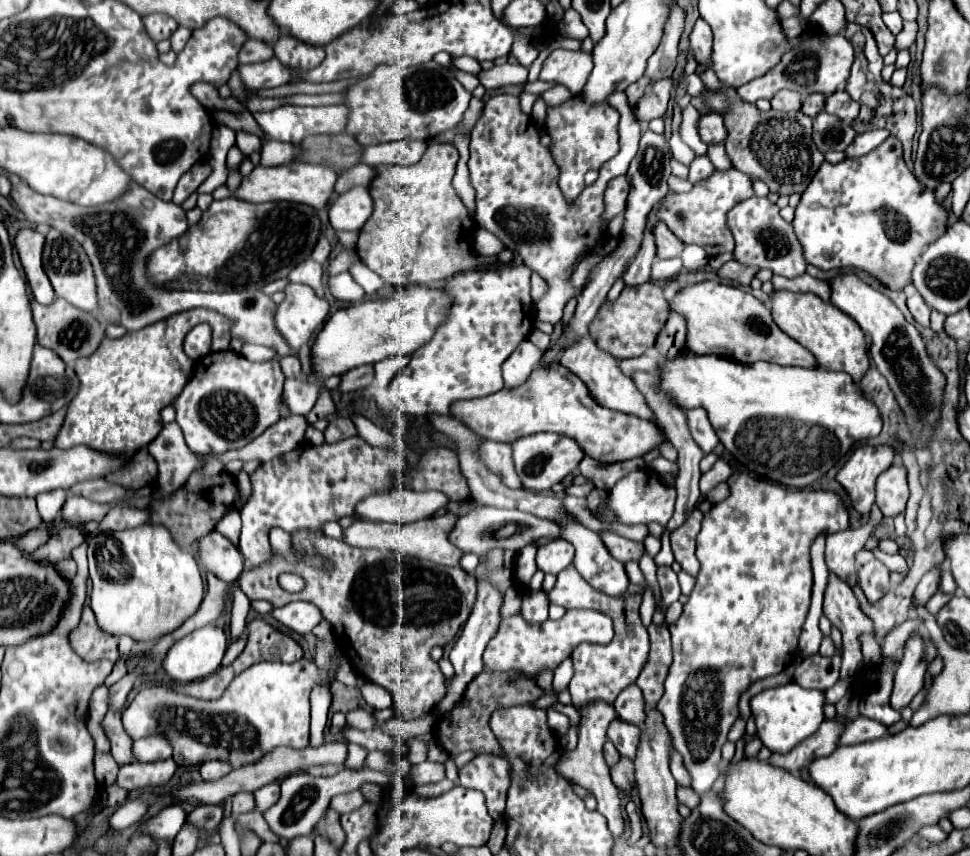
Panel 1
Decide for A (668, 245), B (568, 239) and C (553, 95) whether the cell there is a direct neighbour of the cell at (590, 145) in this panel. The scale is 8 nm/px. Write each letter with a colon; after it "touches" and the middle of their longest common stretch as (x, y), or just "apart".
A: apart
B: touches (558, 182)
C: touches (561, 104)

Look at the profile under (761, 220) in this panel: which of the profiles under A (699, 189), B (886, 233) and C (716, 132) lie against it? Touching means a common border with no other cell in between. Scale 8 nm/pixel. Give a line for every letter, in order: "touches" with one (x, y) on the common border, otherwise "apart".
A: touches (728, 226)
B: touches (799, 242)
C: apart

